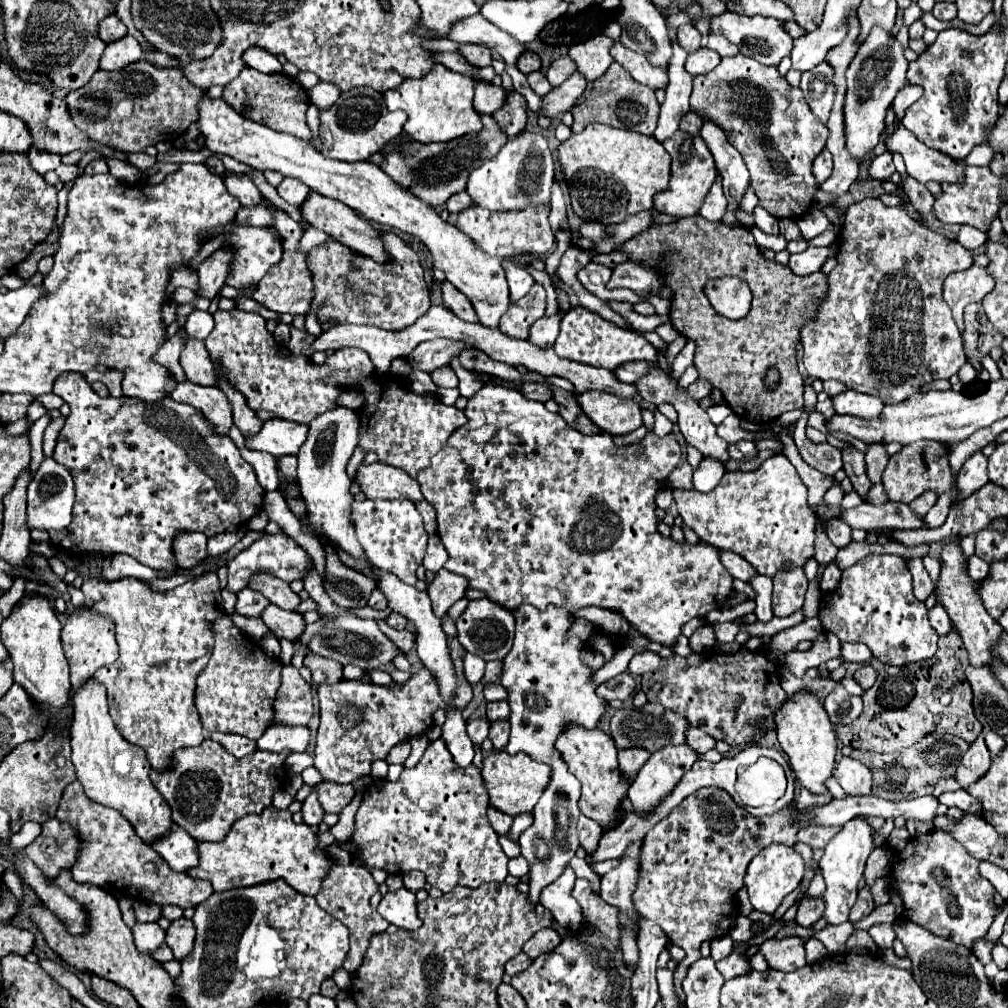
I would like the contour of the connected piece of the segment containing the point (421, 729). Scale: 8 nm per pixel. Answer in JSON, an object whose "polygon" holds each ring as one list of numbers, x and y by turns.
{"polygon":[[426,668,414,674,406,684,376,686,376,684,364,684,358,680,340,680,338,684,320,684,318,698,320,698,320,728,316,734,314,768,322,774,324,780,338,782,338,784,350,784,356,778,370,774,370,764,374,760,386,758,390,748,396,746,398,742,424,734,434,724,432,720,434,710,448,708,444,706,444,700,440,700,436,680,432,680]]}

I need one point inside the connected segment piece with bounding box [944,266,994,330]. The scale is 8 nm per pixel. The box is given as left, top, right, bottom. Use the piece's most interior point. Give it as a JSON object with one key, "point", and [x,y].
{"point":[962,288]}

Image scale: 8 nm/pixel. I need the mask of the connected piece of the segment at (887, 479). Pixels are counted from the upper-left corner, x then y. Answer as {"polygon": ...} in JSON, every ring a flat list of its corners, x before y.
{"polygon":[[930,440,908,444,898,454,890,456,888,466,884,470,884,476,882,476,882,484,886,488,888,500,912,502,922,492,934,490,934,492,938,492,938,496,944,494,944,492,950,492,952,500,956,502,958,486,956,486,956,480,954,480,954,476,950,472,952,468,950,468,946,458,948,458,948,448,942,448,942,444,936,444,936,442,930,442]]}

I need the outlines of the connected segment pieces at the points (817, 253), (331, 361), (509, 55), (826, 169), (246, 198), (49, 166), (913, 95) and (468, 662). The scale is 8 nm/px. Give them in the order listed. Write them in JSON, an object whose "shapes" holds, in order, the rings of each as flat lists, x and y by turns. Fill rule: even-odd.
{"shapes":[[[808,246,804,252,792,254,788,266,792,268,794,274,808,276,808,274,818,272,818,270,822,268,822,264,824,264,826,258,828,258,828,252,830,252,828,248,812,248,812,246]],[[218,310,214,314,214,330,210,332,210,336,206,338,206,348,216,364,216,376,218,374,218,366,222,364,226,368,226,378,246,396,246,402,252,410,268,410,274,412,278,418,284,420,294,420,300,424,310,424,316,416,320,416,320,412,328,412,332,408,338,408,338,396,342,396,344,392,350,390,358,390,366,404,362,406,362,410,358,410,360,414,360,432,358,432,358,446,364,452,376,452,378,460,388,464,388,466,398,466,402,470,406,470,412,478,416,478,416,474,422,468,430,466,430,458,444,446,444,442,452,436,454,430,458,430,460,426,466,424,466,414,462,410,458,410,456,406,446,406,440,402,438,396,434,394,414,394,402,378,390,376,390,374,380,374,376,370,376,366,372,364,370,356,358,348,340,348,336,350,332,356,326,358,324,364,314,364,310,358,301,356,299,358,289,358,281,354,276,347,272,334,266,330,266,322,252,312,244,312,244,310]],[[480,14,456,20,448,32,448,38,458,44,466,44,466,42,484,44,496,50,504,58,504,62,514,68,518,66,518,56,524,52,524,44,520,44,518,40,512,40,512,36,498,30]],[[826,148,816,156,814,166,812,166,812,172,814,172,818,184,822,184,832,174,832,154]],[[232,174,232,176,226,176,224,182,226,182,228,192,234,198,238,198,242,206,254,208,254,206,260,204,262,194,258,192,258,188,254,186,254,182,248,176,244,176,244,174]],[[30,148,28,150,28,160,32,164,32,168,38,172,38,174,46,174,50,170,56,170,60,166,60,156,56,154,50,154,50,152,40,152,40,148]],[[906,84,906,86,896,94,894,104,892,104,896,116,902,118,902,116,904,116,904,110,906,110,910,104,914,104,922,94,924,94,924,88,922,88,920,84]],[[466,652,462,662,464,662,464,676,466,676,466,680,470,684,480,682,482,676,484,676,484,660,480,660,480,656,474,656,472,652]]]}

